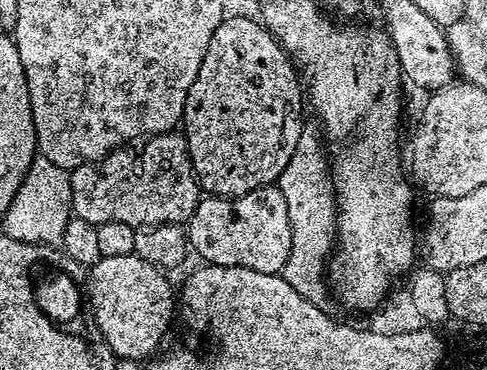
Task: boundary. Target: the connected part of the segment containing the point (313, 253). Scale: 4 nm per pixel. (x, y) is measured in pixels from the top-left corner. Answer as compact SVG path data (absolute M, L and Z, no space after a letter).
M309 130L302 131L299 146L295 146L295 154L291 154L291 162L287 162L279 181L283 202L287 202L287 214L291 218L291 254L287 254L287 262L279 274L295 290L299 290L303 298L307 298L312 304L324 305L326 303L325 288L327 292L327 265L335 251L337 202L331 164L327 159L327 148L322 137L318 133L317 136Z

